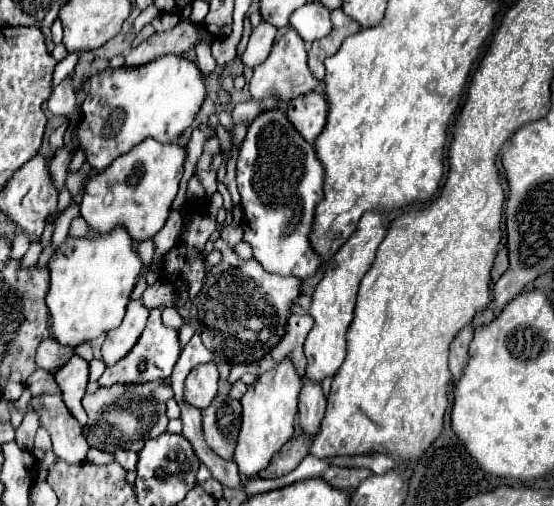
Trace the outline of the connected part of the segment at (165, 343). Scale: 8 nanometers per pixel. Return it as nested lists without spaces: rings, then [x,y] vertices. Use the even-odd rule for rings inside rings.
[[[150,308],[148,324],[130,350],[128,356],[124,356],[118,364],[108,366],[104,374],[100,376],[100,386],[112,386],[112,384],[128,384],[128,382],[150,382],[158,378],[166,378],[172,374],[172,368],[180,356],[180,340],[178,340],[178,330],[168,328],[162,324],[162,308]]]

